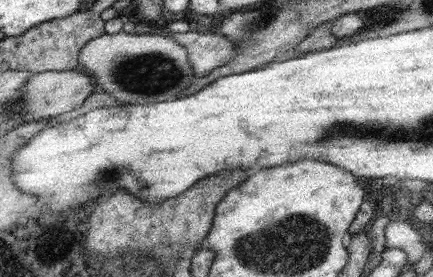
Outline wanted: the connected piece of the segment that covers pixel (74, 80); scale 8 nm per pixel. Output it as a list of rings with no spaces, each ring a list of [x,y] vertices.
[[[46,71],[28,78],[24,88],[22,88],[22,98],[20,98],[20,110],[16,114],[24,116],[26,120],[40,120],[40,118],[54,118],[63,112],[78,109],[90,94],[97,90],[93,78],[88,74],[77,71]]]

